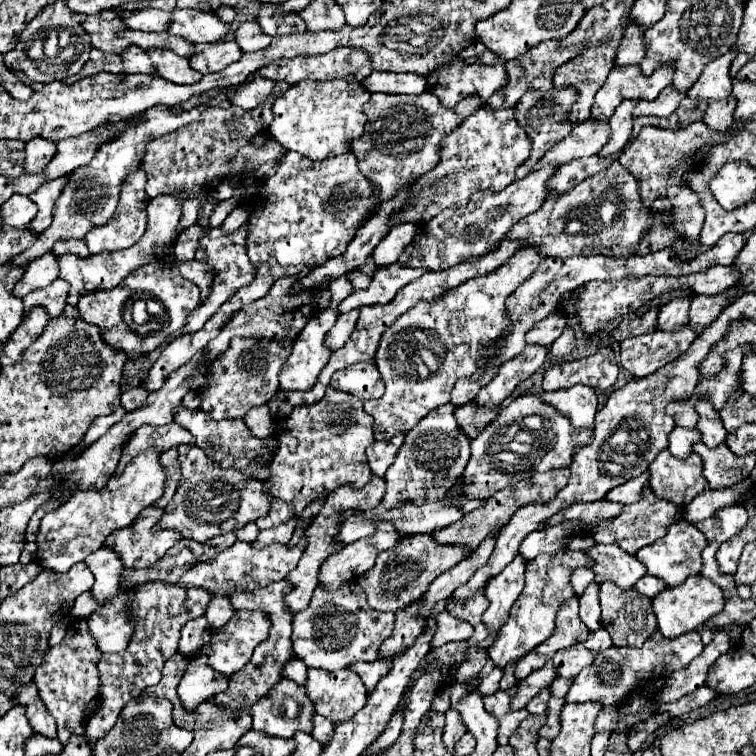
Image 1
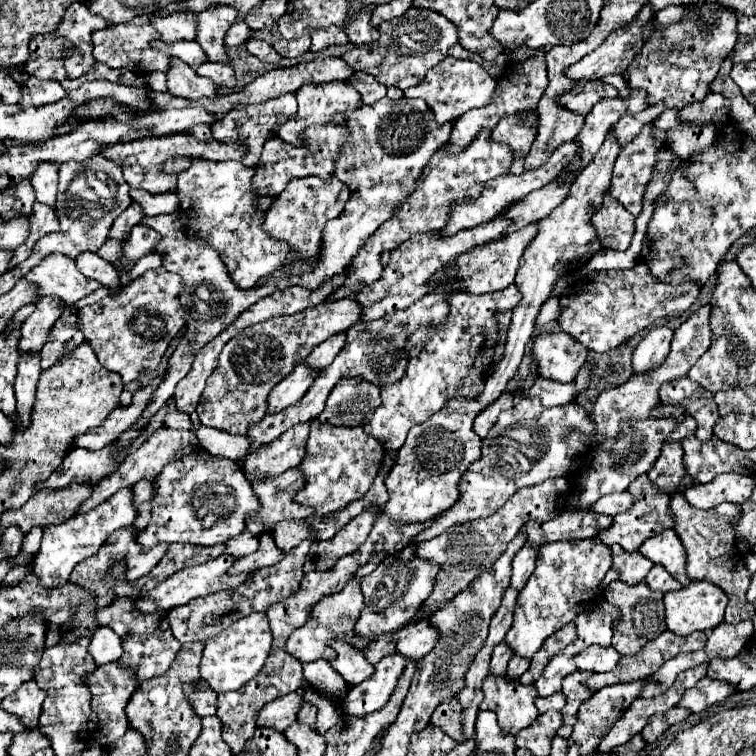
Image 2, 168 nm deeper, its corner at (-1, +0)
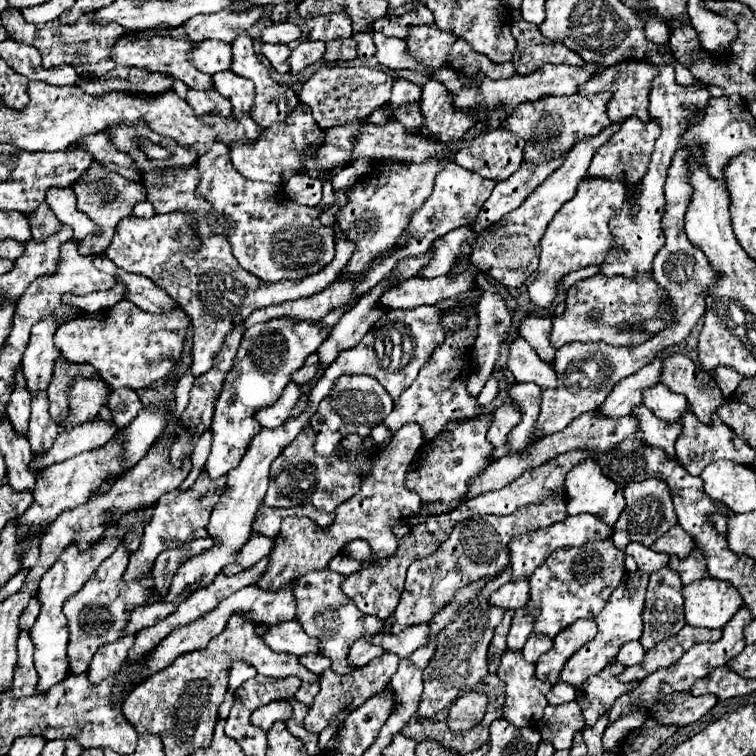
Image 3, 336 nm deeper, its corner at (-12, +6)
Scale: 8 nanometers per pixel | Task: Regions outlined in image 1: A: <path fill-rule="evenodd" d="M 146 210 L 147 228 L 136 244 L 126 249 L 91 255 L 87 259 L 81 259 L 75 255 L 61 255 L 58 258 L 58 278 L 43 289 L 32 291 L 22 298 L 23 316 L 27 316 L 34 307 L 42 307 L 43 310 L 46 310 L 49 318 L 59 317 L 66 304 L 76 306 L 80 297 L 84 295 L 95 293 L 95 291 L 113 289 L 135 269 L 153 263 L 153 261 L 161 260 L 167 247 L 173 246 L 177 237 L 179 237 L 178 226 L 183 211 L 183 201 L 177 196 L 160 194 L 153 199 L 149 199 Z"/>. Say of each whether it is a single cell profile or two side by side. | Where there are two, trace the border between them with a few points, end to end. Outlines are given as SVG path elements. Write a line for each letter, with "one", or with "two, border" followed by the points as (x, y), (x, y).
A: two, border (58, 278), (63, 278), (69, 285), (65, 298), (67, 303)

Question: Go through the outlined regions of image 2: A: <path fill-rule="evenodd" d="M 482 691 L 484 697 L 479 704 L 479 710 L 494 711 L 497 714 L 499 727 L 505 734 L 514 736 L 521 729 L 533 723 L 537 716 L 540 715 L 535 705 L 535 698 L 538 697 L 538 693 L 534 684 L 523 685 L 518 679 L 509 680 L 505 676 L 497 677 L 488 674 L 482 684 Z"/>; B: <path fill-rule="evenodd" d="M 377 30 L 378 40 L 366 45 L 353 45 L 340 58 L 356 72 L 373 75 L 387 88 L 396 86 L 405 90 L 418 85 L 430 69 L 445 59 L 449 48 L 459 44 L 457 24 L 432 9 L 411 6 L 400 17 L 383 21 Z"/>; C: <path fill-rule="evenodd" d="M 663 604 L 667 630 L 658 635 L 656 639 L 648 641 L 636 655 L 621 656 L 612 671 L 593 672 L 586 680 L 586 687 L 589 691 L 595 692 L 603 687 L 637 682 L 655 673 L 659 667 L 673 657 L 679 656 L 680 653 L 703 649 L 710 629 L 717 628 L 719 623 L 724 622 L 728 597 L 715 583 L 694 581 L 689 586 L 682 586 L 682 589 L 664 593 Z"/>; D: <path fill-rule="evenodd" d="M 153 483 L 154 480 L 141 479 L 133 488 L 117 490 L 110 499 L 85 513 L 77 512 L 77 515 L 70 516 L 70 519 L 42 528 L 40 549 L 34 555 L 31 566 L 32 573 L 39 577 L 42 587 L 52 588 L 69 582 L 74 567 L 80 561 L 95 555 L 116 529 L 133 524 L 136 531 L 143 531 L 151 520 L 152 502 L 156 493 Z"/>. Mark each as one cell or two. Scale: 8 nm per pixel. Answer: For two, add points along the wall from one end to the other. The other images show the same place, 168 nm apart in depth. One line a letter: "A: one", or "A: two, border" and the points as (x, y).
A: one
B: one
C: two, border (667, 630), (679, 635), (691, 634), (697, 630), (706, 633)
D: two, border (133, 488), (133, 503), (137, 515), (132, 523)

